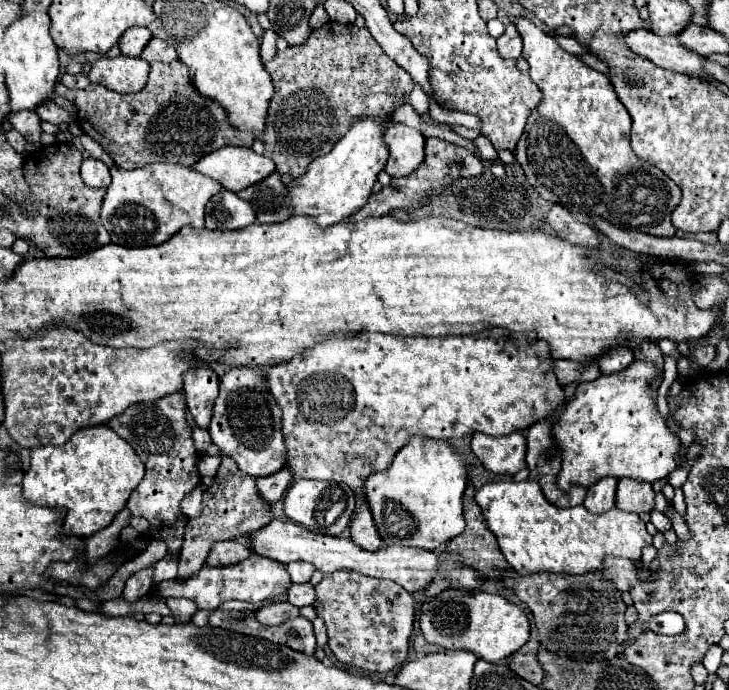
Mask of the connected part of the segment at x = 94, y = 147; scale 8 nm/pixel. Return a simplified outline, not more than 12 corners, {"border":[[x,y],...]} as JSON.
{"border":[[87,134],[81,136],[81,144],[93,158],[105,162],[113,160],[103,152],[93,138]]}

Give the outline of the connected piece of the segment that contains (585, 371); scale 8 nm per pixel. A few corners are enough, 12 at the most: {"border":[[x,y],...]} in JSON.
{"border":[[555,360],[553,374],[565,386],[599,378],[597,362],[585,366]]}

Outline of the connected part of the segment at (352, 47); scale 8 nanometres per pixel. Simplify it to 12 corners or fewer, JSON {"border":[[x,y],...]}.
{"border":[[327,22],[265,64],[253,150],[303,176],[413,80],[367,28]]}

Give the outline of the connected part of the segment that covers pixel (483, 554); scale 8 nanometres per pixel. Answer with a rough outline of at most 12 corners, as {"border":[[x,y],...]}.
{"border":[[471,486],[463,494],[467,526],[447,542],[453,560],[501,578],[509,566],[487,530]]}

